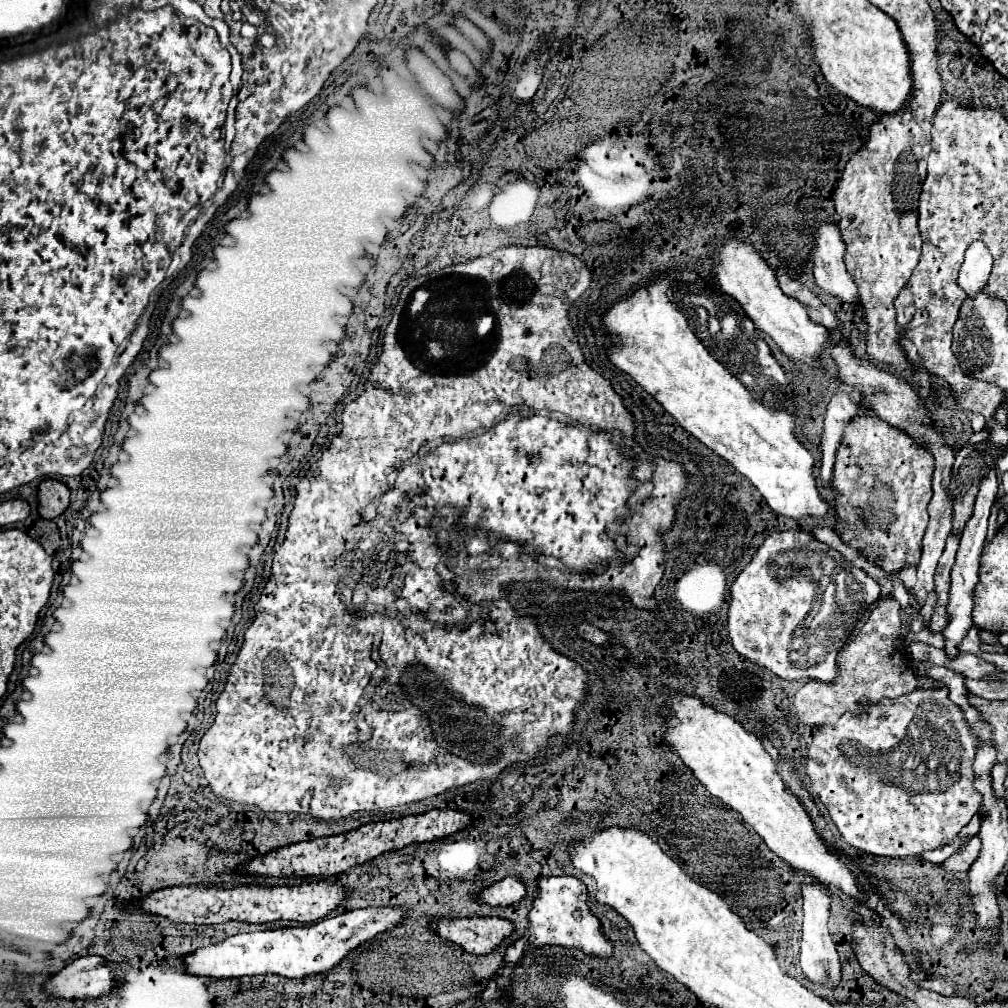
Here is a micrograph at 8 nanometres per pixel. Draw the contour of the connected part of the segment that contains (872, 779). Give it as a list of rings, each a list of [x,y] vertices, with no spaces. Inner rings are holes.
[[[945,687],[921,689],[877,705],[859,705],[859,715],[843,713],[835,723],[821,725],[813,735],[807,755],[811,789],[827,807],[843,839],[865,853],[879,857],[911,857],[941,847],[945,837],[955,837],[981,809],[983,797],[973,789],[973,761],[979,739],[961,709],[949,699]]]

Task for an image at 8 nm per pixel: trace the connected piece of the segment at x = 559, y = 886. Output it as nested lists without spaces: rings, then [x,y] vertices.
[[[537,877],[537,897],[533,899],[533,907],[529,911],[529,927],[527,929],[547,929],[549,945],[565,945],[579,947],[587,953],[595,953],[599,957],[609,957],[613,945],[601,933],[597,917],[589,911],[585,899],[587,889],[575,877]]]

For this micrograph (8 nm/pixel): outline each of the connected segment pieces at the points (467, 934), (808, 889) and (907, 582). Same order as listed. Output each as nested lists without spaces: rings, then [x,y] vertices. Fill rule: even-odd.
[[[465,917],[431,921],[429,929],[441,939],[453,941],[469,953],[487,955],[513,931],[513,923],[501,917]]]
[[[809,881],[801,885],[803,891],[803,927],[801,927],[801,969],[807,979],[813,983],[821,983],[827,989],[835,989],[841,981],[841,963],[837,955],[837,947],[829,935],[827,919],[829,919],[829,903],[831,893],[829,889],[819,881]]]
[[[909,567],[909,569],[903,569],[903,571],[899,571],[899,581],[903,583],[903,587],[907,589],[907,593],[911,593],[911,589],[913,589],[913,585],[915,585],[915,567]]]

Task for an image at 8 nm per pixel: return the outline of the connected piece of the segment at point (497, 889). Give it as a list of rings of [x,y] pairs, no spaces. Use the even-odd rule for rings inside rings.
[[[507,877],[493,887],[485,889],[483,893],[477,895],[477,901],[481,905],[491,905],[491,907],[507,907],[517,903],[525,895],[525,885],[517,877]]]

